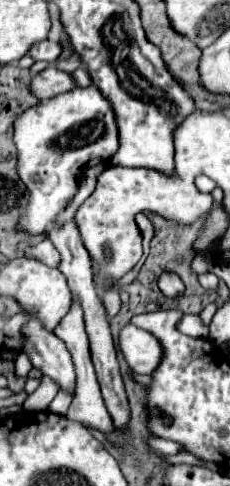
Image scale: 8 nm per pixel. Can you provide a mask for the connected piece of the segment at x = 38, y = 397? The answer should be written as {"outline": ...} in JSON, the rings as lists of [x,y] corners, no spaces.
{"outline":[[[49,377],[41,379],[41,385],[37,387],[35,393],[31,393],[25,401],[25,411],[41,411],[47,409],[49,403],[53,401],[53,397],[59,393],[59,385],[55,385],[55,381],[51,381]]]}

